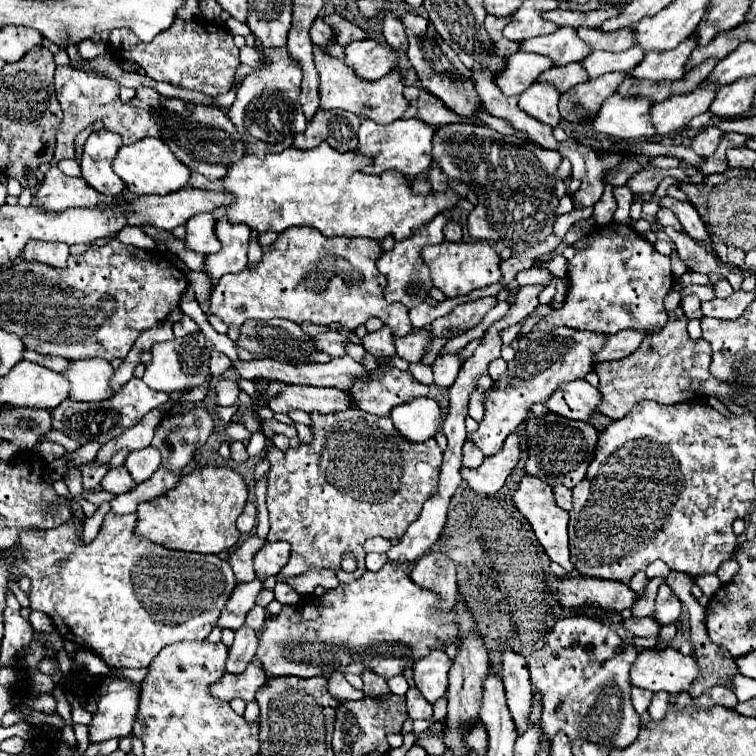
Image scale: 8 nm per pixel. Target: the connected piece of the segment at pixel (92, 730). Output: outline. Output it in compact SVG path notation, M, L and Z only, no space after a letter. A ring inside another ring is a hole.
M110 676L100 680L94 690L98 712L88 726L90 742L130 736L138 710L138 694L140 684L126 678Z

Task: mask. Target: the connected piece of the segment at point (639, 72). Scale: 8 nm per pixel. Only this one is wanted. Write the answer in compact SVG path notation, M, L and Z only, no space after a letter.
M694 34L686 40L682 40L674 50L666 50L662 54L650 52L646 54L644 62L638 64L628 76L634 76L638 80L650 80L650 82L664 82L664 80L678 80L686 72L686 62L692 54L692 50L698 46Z

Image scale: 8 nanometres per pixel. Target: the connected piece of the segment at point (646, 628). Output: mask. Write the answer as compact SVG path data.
M630 616L630 618L622 620L622 624L634 636L654 636L654 634L660 632L660 624L654 618L650 618L650 616L648 618L634 618L634 616Z

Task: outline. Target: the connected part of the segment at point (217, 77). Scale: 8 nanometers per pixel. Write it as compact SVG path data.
M174 18L174 26L158 34L150 44L140 42L130 30L114 30L110 34L110 50L118 60L132 60L140 64L152 80L198 90L208 96L228 92L230 78L234 78L234 70L240 64L232 34L224 26L202 20L194 22Z

